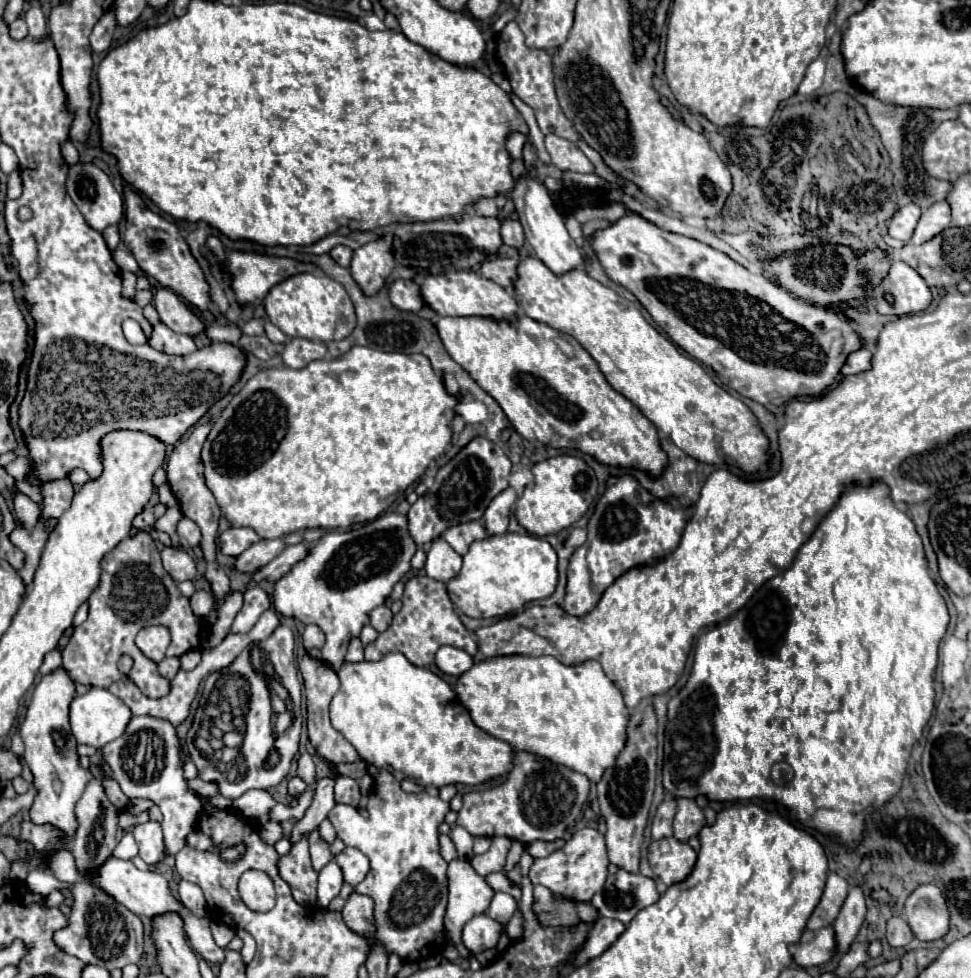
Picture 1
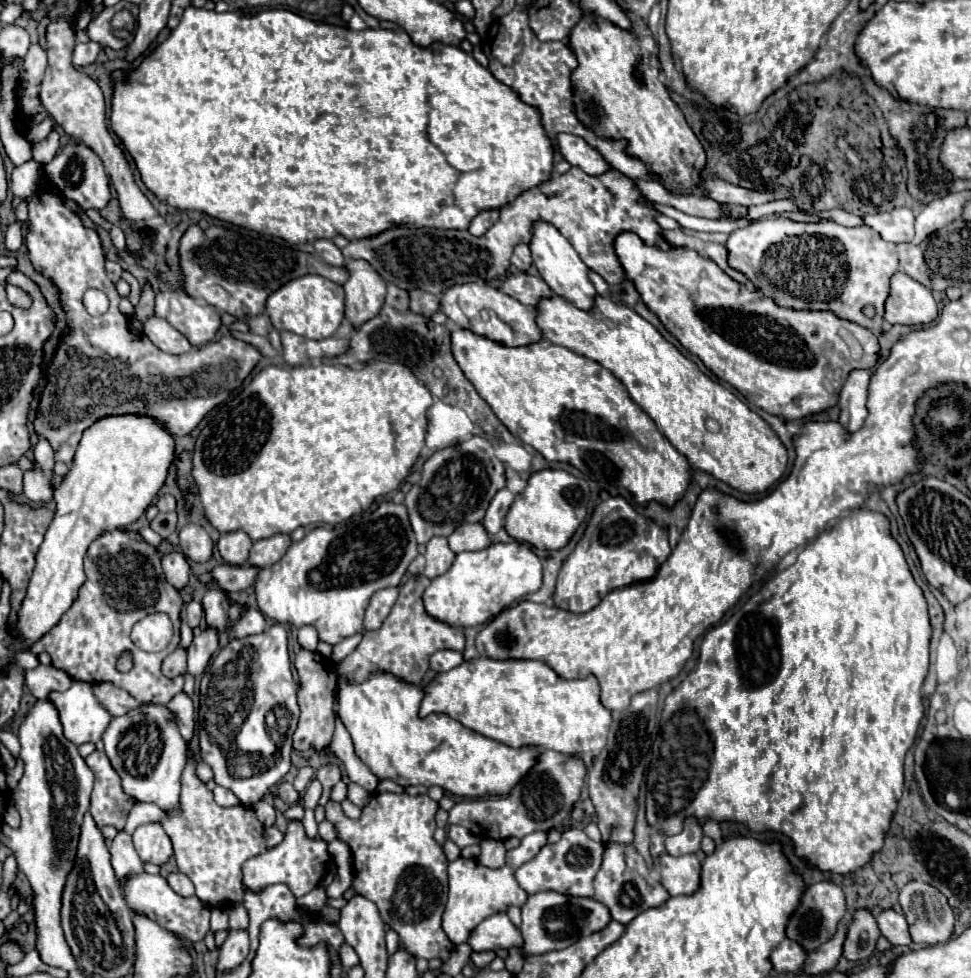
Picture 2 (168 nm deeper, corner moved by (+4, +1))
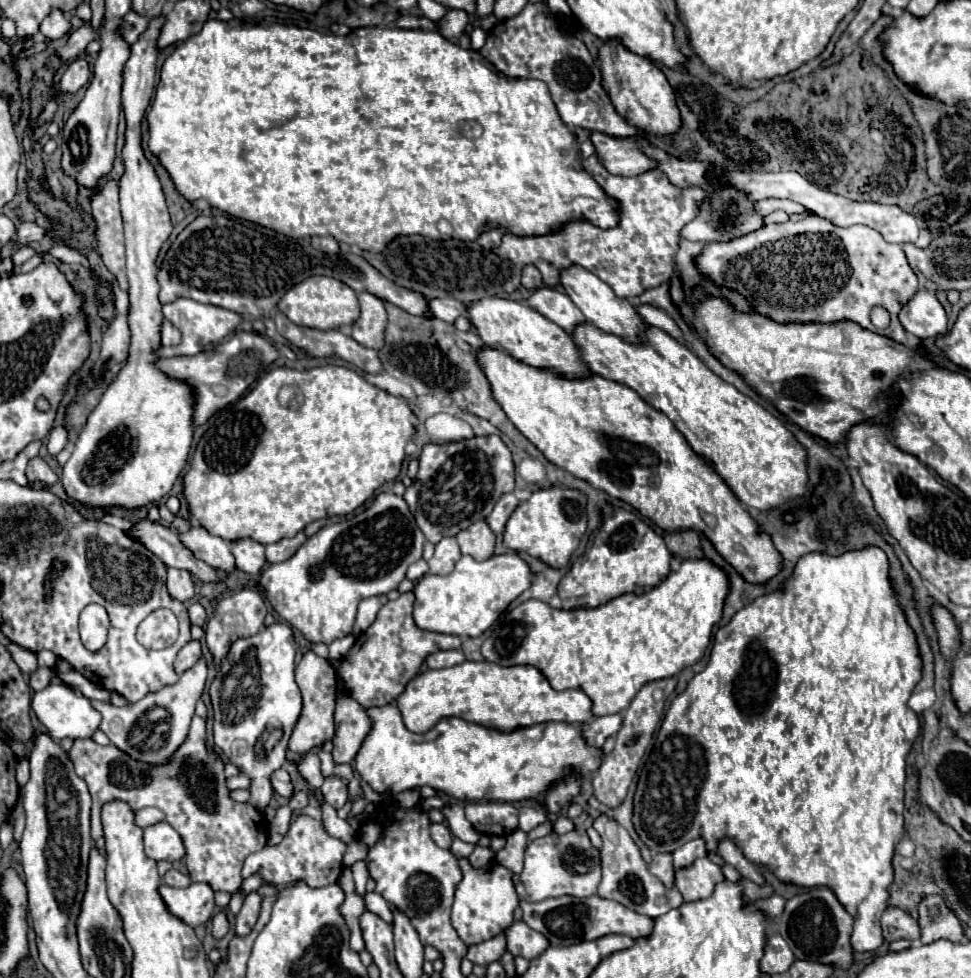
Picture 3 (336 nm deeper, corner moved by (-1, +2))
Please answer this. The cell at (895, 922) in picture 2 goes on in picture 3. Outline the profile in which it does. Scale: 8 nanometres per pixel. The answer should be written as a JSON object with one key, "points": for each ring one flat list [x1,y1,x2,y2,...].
{"points":[[887,907,883,917,881,917,881,927,883,927,883,937,885,941,897,941,897,939,919,939,919,923,905,913,899,907]]}

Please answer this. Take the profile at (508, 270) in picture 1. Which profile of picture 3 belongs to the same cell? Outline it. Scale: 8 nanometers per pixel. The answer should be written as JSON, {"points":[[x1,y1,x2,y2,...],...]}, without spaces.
{"points":[[539,287,539,289,533,291,533,295,529,297,527,303,529,303,529,307,533,307,541,315,545,315,547,319,557,323,559,327,563,327,567,333,573,333,577,325,585,323,583,313,559,289]]}

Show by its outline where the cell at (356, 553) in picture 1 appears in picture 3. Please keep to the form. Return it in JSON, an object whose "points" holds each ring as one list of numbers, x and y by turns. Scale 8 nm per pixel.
{"points":[[379,493,371,507,367,507,365,511,353,515,351,519,325,525,319,533,309,537,291,559,269,565,263,571,259,583,265,587,267,601,279,619,299,629,309,643,331,645,335,639,351,633,357,605,363,599,397,589,397,585,405,579,407,567,421,559,423,543,425,537,419,531,407,503,395,493]]}

